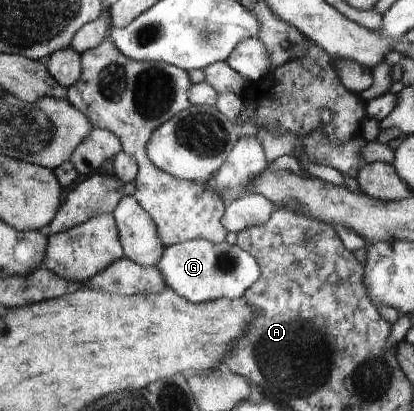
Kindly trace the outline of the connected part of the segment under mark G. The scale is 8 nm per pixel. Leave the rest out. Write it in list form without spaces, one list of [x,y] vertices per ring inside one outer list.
[[[204,239],[169,246],[156,266],[160,268],[169,288],[196,304],[217,299],[239,299],[253,283],[259,281],[263,273],[259,261],[244,248],[237,244],[216,244]]]

